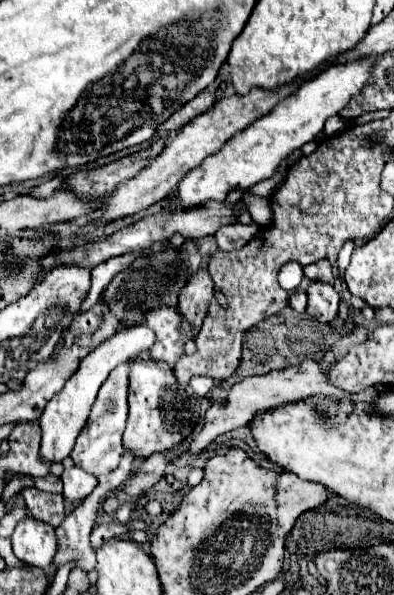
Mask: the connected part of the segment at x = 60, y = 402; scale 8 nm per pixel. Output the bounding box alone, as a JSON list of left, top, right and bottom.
[39,323,155,463]

